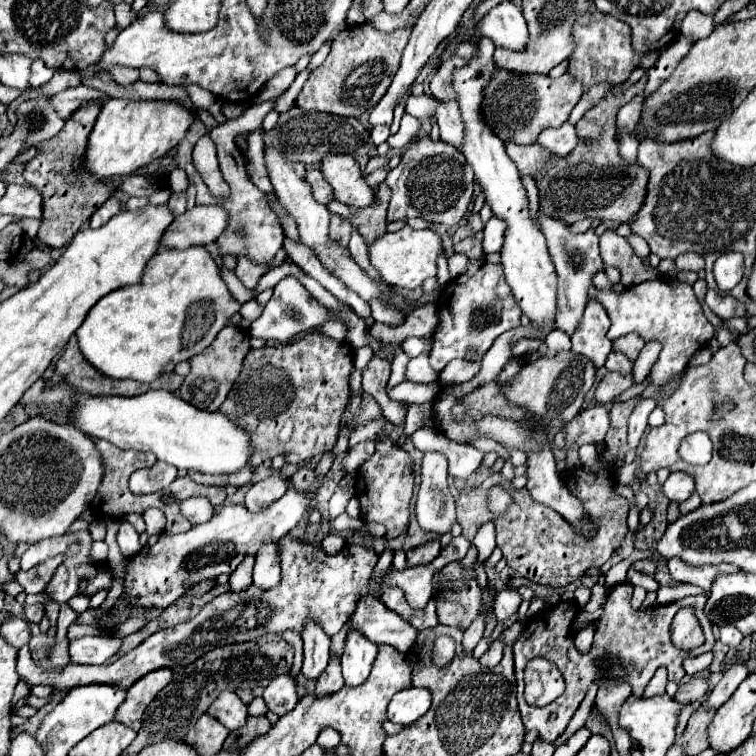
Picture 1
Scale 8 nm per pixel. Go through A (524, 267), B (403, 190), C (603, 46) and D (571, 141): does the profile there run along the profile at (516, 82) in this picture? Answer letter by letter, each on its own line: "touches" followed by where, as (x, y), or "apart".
A: touches (481, 114)
B: apart
C: touches (576, 80)
D: touches (549, 127)

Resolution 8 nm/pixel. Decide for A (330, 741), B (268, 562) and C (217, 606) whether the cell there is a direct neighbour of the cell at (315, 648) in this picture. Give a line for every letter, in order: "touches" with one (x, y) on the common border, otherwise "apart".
A: apart
B: apart
C: touches (317, 623)

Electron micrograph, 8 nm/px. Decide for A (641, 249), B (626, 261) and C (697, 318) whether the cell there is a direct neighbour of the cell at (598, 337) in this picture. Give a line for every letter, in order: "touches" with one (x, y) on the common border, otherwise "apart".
A: apart
B: apart
C: touches (606, 314)

